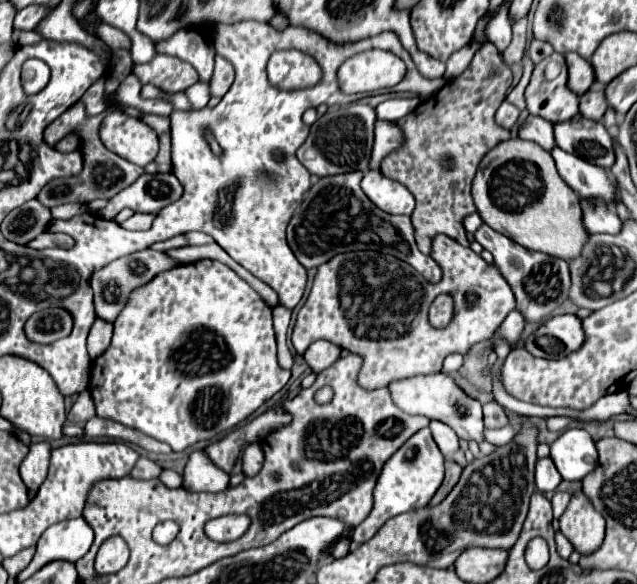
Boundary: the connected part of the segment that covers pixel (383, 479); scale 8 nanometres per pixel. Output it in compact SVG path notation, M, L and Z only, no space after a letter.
M424 428L422 432L416 432L410 440L406 440L406 444L384 464L373 491L372 512L366 516L364 522L360 522L354 528L352 542L356 544L368 542L386 524L386 520L426 506L434 496L434 492L438 490L438 486L442 484L442 478L444 478L444 456L438 450L430 430Z

